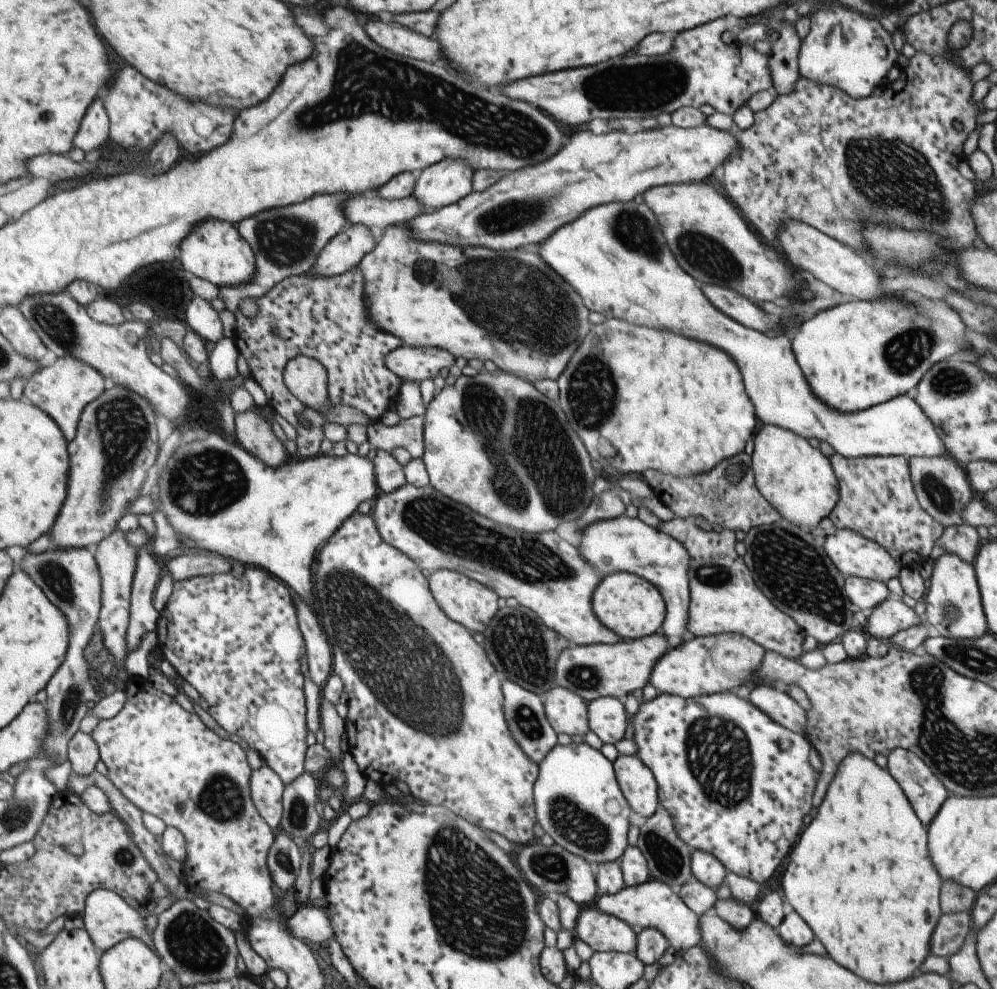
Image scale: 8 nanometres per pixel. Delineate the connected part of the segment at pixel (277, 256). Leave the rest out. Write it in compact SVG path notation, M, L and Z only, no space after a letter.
M345 193L345 194L321 194L321 196L319 196L319 194L317 194L317 196L309 198L309 200L303 200L303 202L299 202L299 204L289 204L287 208L271 208L271 210L265 210L265 212L259 212L257 216L251 216L251 218L241 219L237 224L235 224L237 232L246 240L246 243L250 246L252 250L254 256L254 268L256 269L256 274L249 282L233 286L225 285L223 287L217 287L219 297L223 301L224 308L229 310L229 312L233 313L234 310L238 308L238 302L240 300L259 298L260 296L263 296L274 284L279 283L280 280L293 277L294 275L298 275L301 273L307 273L308 269L310 269L314 265L313 262L318 257L318 254L319 252L321 252L321 249L329 242L329 239L332 239L333 236L335 236L339 231L341 231L347 224L344 215L344 208L342 207L342 205L347 199L352 199L354 196L357 195L352 195L351 193Z

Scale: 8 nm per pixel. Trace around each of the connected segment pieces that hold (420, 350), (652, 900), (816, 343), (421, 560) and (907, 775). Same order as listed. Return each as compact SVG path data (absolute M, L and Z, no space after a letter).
M401 344L385 355L384 363L403 381L418 384L422 380L433 379L437 374L444 374L454 359L450 352L440 348L410 347Z
M649 879L643 884L626 887L615 894L606 894L596 897L596 906L605 914L613 915L619 920L631 926L641 926L641 928L652 928L658 930L671 945L675 952L684 952L688 948L700 944L700 934L698 929L699 917L693 914L685 903L669 889L667 883Z
M903 291L893 298L854 299L799 322L799 334L791 340L791 350L811 386L810 391L834 411L850 413L905 395L933 364L971 348L963 330L961 317L943 299L933 300L915 291Z
M406 482L393 492L379 493L373 499L369 513L373 517L379 536L387 544L408 556L420 570L428 570L429 573L437 569L457 571L476 580L479 584L485 585L498 597L509 598L512 596L519 605L533 611L548 629L563 636L573 646L615 644L621 640L617 634L605 628L605 625L597 620L590 605L593 589L601 579L595 574L594 568L586 564L579 556L577 549L554 531L524 533L511 530L506 526L499 526L499 524L471 512L463 504L443 496L429 484L424 487L416 487Z
M894 748L887 756L887 772L901 787L915 816L927 827L949 796L931 769L912 752Z

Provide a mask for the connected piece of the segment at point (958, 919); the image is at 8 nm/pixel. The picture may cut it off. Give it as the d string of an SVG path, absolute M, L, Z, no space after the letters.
M966 912L941 916L929 940L929 954L946 958L955 954L964 943L971 927L972 920Z

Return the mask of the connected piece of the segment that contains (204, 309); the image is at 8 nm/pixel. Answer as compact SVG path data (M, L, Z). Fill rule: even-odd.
M193 297L185 310L185 324L209 346L223 338L221 321L209 301Z

